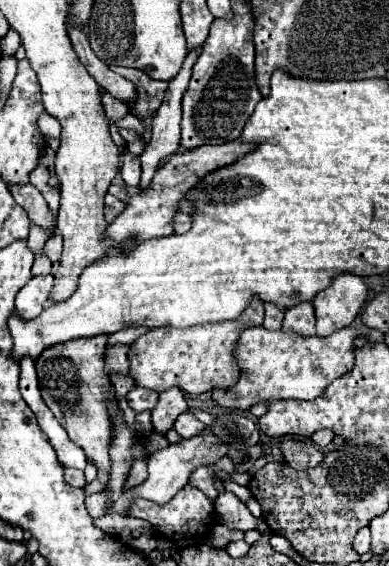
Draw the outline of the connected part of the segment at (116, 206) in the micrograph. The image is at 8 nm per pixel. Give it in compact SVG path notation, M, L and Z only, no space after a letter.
M105 195L105 219L111 223L111 221L119 215L119 209L121 209L123 205L125 205L125 203L119 201L117 197L113 197L113 195Z

